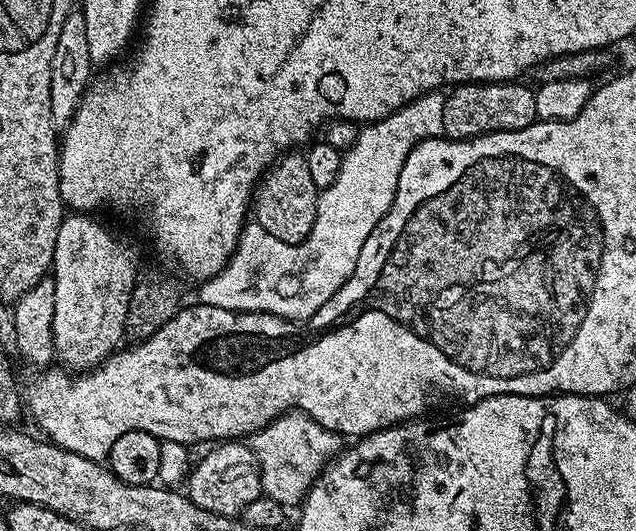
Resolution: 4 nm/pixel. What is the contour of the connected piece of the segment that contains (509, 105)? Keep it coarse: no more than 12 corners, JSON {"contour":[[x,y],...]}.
{"contour":[[468,81],[443,98],[452,141],[537,120],[532,86]]}

